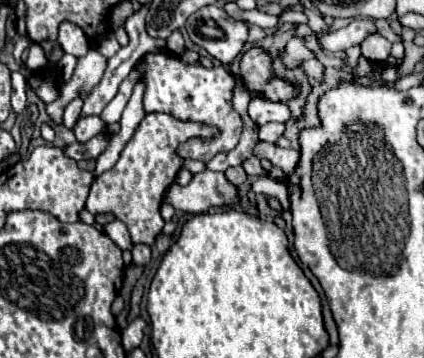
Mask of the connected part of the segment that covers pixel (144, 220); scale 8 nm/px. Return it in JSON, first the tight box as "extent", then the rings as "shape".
{"extent":[85,113,219,245],"shape":[[[147,113],[139,123],[139,127],[135,129],[133,137],[127,141],[125,149],[121,151],[121,157],[115,163],[115,167],[95,179],[85,209],[93,215],[97,213],[115,215],[115,219],[127,225],[133,243],[153,245],[155,235],[165,225],[159,207],[165,199],[167,189],[175,183],[175,177],[183,167],[183,157],[177,155],[177,147],[191,139],[209,141],[217,135],[219,129],[207,123],[179,121],[167,113]]]}

